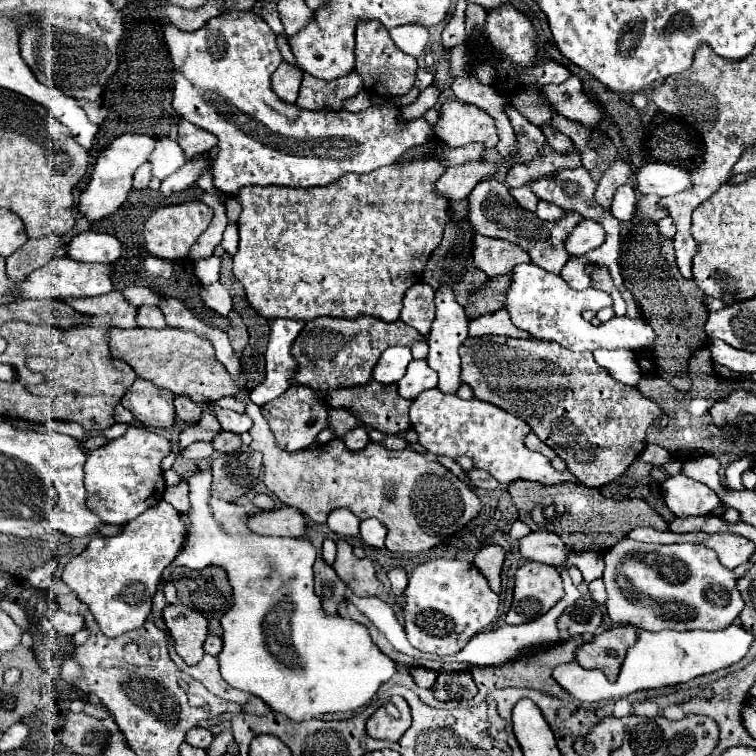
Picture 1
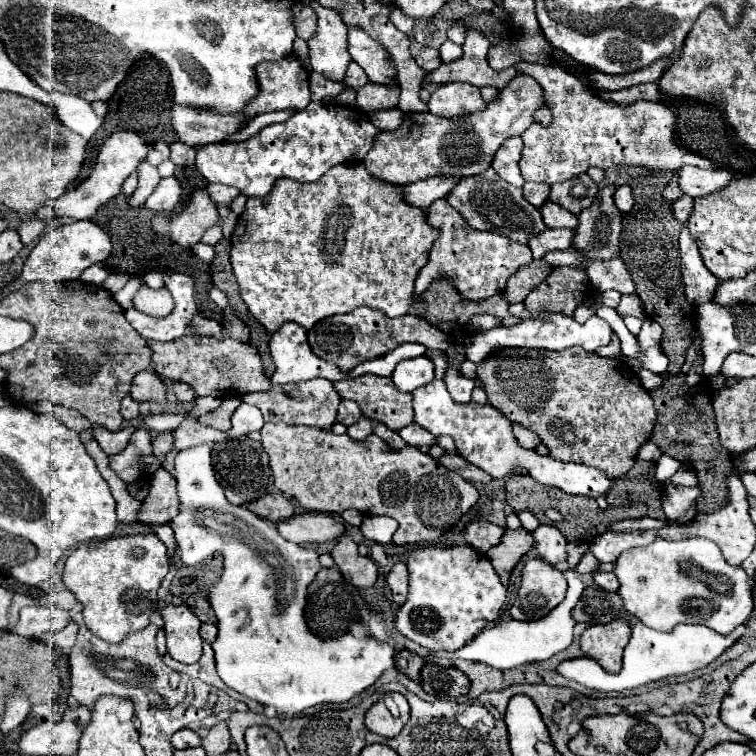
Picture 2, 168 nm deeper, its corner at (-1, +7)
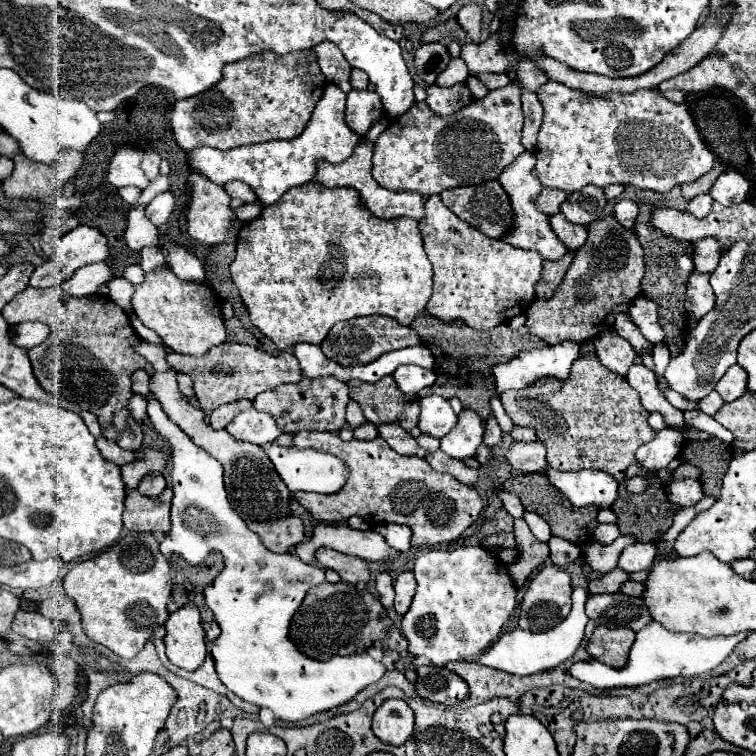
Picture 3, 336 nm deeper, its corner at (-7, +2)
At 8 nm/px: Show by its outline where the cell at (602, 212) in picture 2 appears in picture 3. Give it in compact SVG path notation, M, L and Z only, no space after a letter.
M614 215L604 221L588 225L588 241L576 249L572 265L558 285L556 293L544 301L532 301L526 311L526 327L532 335L544 339L548 345L560 341L584 343L594 339L604 329L614 329L618 313L626 313L630 303L640 295L640 281L644 277L644 251L630 229L624 229Z

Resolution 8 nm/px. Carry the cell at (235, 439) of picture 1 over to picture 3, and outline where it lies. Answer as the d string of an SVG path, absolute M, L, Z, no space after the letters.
M240 399L240 401L234 401L234 403L222 405L220 409L216 409L216 411L210 413L210 427L212 429L226 429L226 425L232 423L232 419L238 413L242 413L242 411L246 411L250 407L252 407L250 399Z

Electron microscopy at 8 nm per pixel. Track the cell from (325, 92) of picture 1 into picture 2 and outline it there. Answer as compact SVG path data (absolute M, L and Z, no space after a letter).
M352 62L352 64L348 66L348 70L346 70L344 82L346 82L350 88L358 90L358 88L362 88L362 86L368 82L368 78L366 78L364 70L362 70L362 68L360 68L356 62Z

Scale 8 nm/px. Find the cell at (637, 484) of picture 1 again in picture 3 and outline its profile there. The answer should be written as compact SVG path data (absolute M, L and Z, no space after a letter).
M652 475L650 477L650 485L646 491L642 493L630 493L626 489L626 483L620 483L618 487L618 493L620 497L612 503L612 511L618 515L618 527L620 527L620 533L632 533L638 537L638 541L642 543L654 543L658 541L672 525L672 517L674 517L674 511L676 511L676 505L672 505L666 497L666 491L664 491L664 485L660 483L658 475Z

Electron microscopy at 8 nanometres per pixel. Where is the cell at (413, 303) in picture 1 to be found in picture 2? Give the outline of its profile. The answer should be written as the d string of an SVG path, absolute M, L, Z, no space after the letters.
M436 200L426 210L426 222L436 228L440 234L430 248L430 258L422 266L416 278L416 296L426 292L426 288L438 278L450 278L450 284L458 288L460 296L472 302L486 300L494 294L504 294L508 278L524 264L532 260L532 252L526 244L514 244L506 240L506 236L498 236L492 232L480 232L470 228L460 212L456 212L446 200Z

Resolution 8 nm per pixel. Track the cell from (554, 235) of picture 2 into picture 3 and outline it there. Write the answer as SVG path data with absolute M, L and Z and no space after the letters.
M524 151L520 157L516 157L516 161L512 161L512 165L504 167L504 171L500 173L498 181L502 183L502 187L506 189L506 193L510 195L510 201L512 201L512 209L514 209L514 225L512 225L512 231L502 237L502 241L510 243L510 245L516 245L520 249L532 249L532 251L538 251L542 255L544 261L558 261L560 257L564 257L564 253L568 253L562 245L562 241L552 233L550 229L550 223L548 223L548 215L536 211L534 207L534 201L536 197L540 195L542 187L540 187L540 181L538 177L534 175L534 165L536 165L536 157L532 151Z

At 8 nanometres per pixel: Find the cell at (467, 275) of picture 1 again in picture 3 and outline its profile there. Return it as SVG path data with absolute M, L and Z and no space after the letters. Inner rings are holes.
M422 311L412 321L410 327L418 331L418 335L424 341L424 345L436 357L434 371L440 377L430 387L428 395L434 395L436 393L436 395L444 395L446 399L458 397L464 407L470 407L472 405L472 409L476 409L484 421L490 415L490 397L494 395L494 377L492 377L490 367L494 363L506 363L506 361L510 361L522 349L546 345L542 339L538 339L534 335L520 335L520 333L516 333L508 323L506 325L498 325L496 329L490 329L490 331L478 331L478 329L466 327L464 321L448 321L448 323L446 321L440 321L438 317L430 315L428 311ZM444 373L448 373L452 377L450 379L444 379L442 377ZM466 379L470 379L470 385L468 387L464 387Z

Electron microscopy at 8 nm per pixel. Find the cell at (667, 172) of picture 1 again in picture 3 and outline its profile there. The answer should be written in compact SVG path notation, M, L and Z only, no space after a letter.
M728 169L726 173L722 173L714 183L712 189L708 191L710 197L714 197L714 201L718 201L724 207L736 205L738 201L746 199L746 193L750 189L750 183L736 171Z

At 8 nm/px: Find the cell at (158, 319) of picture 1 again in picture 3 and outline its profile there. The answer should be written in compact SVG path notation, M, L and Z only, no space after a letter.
M170 269L146 273L142 285L132 295L134 315L150 329L154 329L162 341L176 353L204 355L210 347L226 341L226 329L220 313L218 299L204 287L188 281L180 281Z

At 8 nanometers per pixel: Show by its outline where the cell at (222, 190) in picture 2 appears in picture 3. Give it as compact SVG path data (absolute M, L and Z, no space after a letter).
M230 181L228 185L224 185L224 189L230 193L232 199L240 199L242 203L254 203L256 201L254 191L242 181Z

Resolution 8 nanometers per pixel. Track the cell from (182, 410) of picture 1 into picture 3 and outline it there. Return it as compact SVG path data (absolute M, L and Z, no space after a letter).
M178 375L178 389L180 393L184 393L184 397L188 397L190 401L194 401L194 389L192 389L192 379L188 375Z

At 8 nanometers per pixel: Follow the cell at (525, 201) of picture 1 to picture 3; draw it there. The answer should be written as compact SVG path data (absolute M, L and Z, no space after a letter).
M542 189L542 193L536 199L536 209L540 209L544 215L558 213L560 203L566 199L566 193L560 189Z

